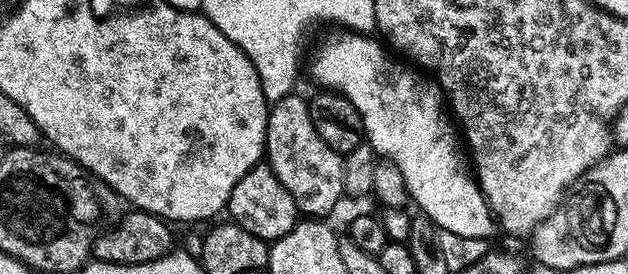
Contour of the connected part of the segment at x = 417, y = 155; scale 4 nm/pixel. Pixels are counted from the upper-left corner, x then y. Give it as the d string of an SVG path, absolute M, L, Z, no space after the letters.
M353 31L338 33L340 34L337 37L332 37L317 47L312 62L309 65L307 62L306 73L308 71L320 84L317 86L321 90L341 93L350 99L350 103L354 103L360 121L364 124L367 144L371 145L372 150L383 160L398 167L408 188L409 198L417 205L416 209L433 222L437 230L466 238L493 238L494 231L497 232L498 229L495 214L484 194L480 192L480 186L466 164L465 154L456 150L454 138L444 137L444 128L447 127L449 118L446 116L446 105L439 88L431 80L420 82L407 64L404 66L396 61L388 61L387 55L384 54L385 46L375 36Z

